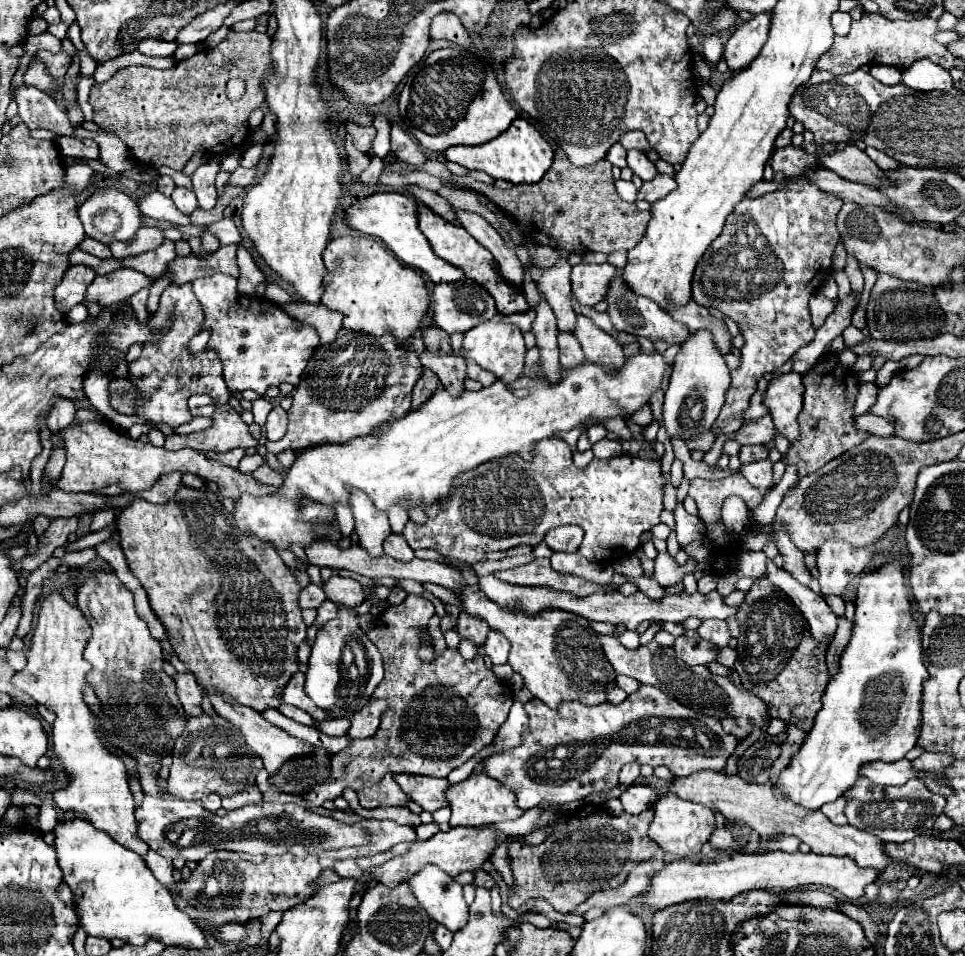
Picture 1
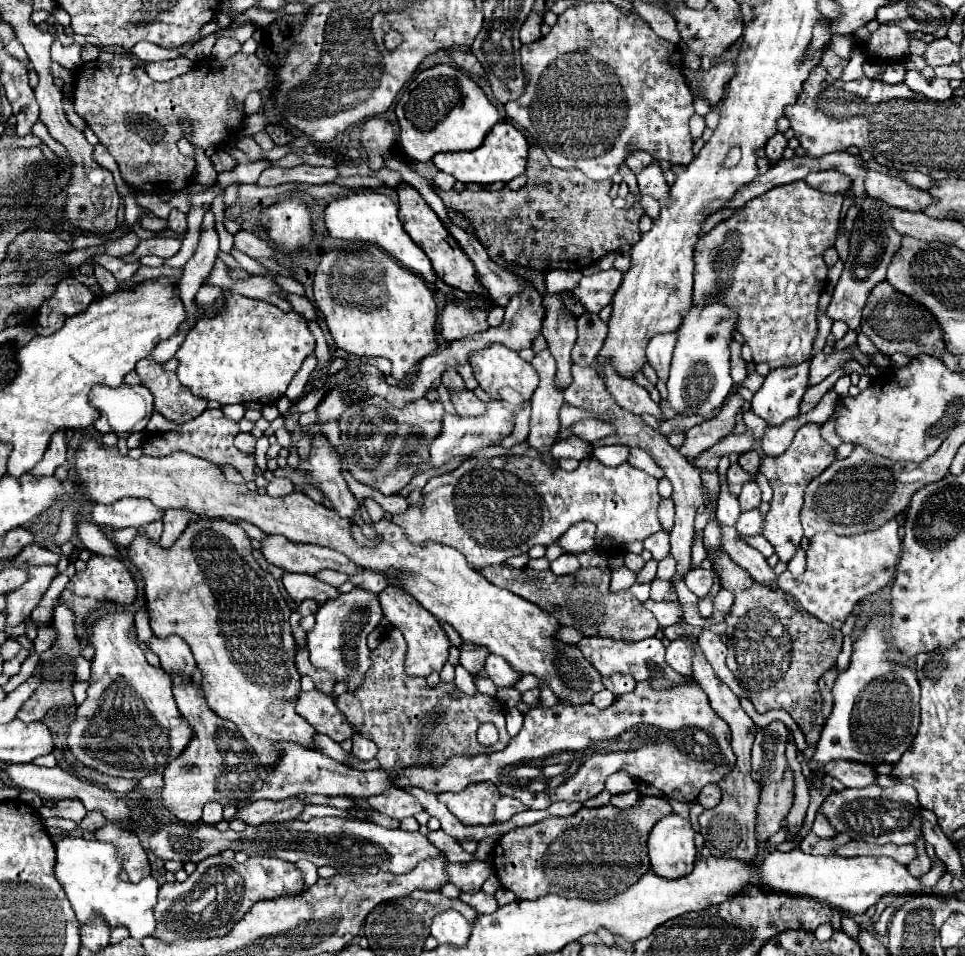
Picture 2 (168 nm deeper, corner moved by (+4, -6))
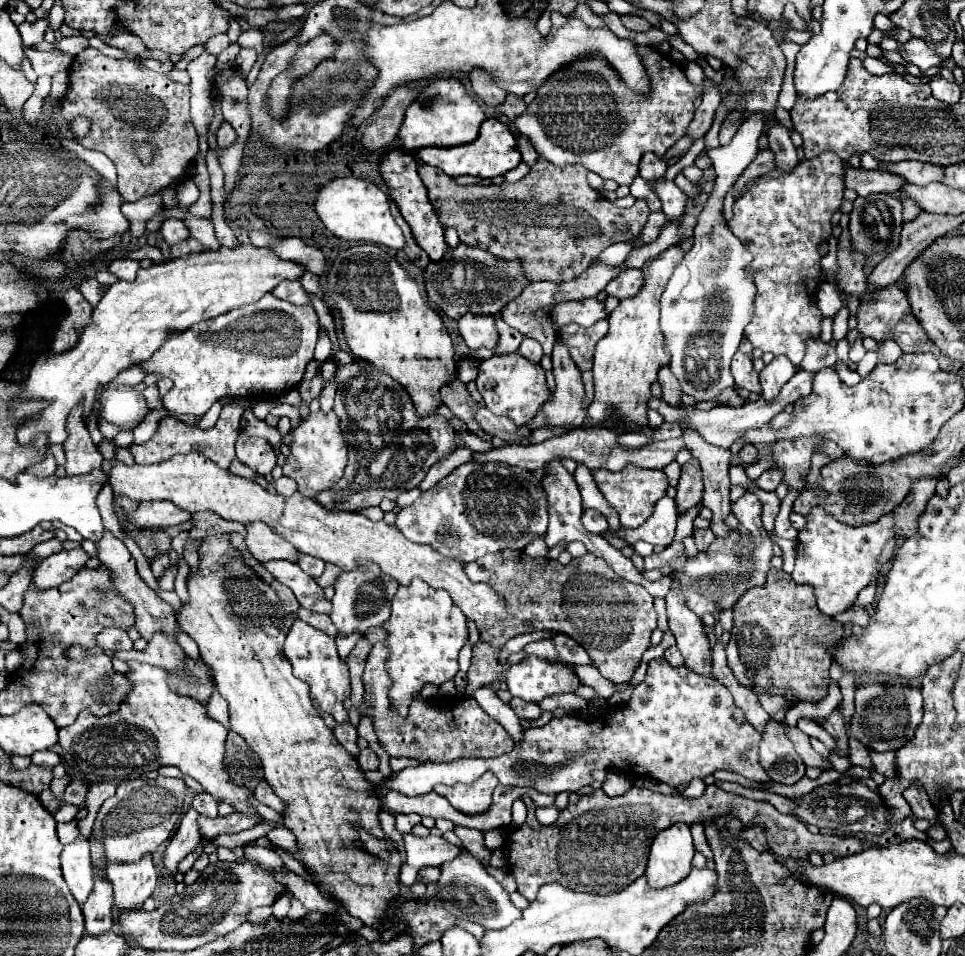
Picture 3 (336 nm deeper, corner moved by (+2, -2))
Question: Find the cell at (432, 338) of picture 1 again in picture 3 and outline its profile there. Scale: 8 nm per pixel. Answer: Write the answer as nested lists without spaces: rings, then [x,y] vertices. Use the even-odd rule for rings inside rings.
[[[453,379],[451,383],[447,383],[447,387],[441,387],[441,399],[443,403],[453,411],[453,415],[457,415],[467,429],[471,431],[481,431],[481,427],[475,421],[475,409],[477,409],[477,401],[473,401],[473,397],[469,395],[465,383],[461,383],[459,379]]]

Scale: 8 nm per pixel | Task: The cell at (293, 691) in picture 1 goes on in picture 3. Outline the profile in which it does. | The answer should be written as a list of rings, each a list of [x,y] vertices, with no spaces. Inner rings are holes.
[[[345,721],[345,723],[337,723],[333,727],[333,735],[339,739],[339,743],[353,755],[357,755],[357,731],[355,731],[355,725],[351,721]]]

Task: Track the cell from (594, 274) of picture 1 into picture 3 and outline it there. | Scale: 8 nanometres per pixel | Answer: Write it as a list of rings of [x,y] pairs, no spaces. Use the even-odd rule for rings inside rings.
[[[629,269],[629,271],[621,271],[621,275],[617,275],[617,279],[611,279],[605,287],[607,295],[613,295],[617,299],[625,299],[625,297],[633,297],[637,295],[637,291],[641,289],[643,283],[643,273],[639,269]]]

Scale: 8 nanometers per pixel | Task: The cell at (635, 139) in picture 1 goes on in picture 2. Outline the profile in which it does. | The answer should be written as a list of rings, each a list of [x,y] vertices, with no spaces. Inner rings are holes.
[[[635,151],[635,153],[631,153],[631,155],[627,157],[625,165],[627,165],[633,173],[639,173],[639,171],[641,171],[643,167],[647,167],[651,161],[653,161],[653,157],[647,155],[645,151]]]

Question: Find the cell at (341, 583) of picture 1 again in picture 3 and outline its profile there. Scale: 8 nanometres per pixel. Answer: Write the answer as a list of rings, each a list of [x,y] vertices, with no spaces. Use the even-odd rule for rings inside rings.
[[[269,561],[265,563],[265,569],[295,593],[301,607],[327,615],[331,613],[331,601],[325,597],[323,589],[299,565],[289,561]]]

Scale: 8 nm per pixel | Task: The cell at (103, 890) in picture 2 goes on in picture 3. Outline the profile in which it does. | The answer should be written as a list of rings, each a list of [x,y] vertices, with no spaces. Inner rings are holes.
[[[79,835],[73,843],[63,847],[61,869],[75,901],[83,905],[85,897],[89,897],[95,883],[93,865],[89,859],[89,841],[83,835]]]

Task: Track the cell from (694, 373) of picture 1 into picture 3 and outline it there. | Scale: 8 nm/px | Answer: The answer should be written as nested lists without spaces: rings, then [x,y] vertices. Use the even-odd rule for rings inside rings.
[[[759,113],[749,115],[729,145],[707,149],[713,169],[717,171],[715,191],[705,203],[705,209],[695,225],[693,247],[675,267],[661,295],[661,331],[667,339],[667,351],[671,355],[669,367],[681,383],[681,391],[693,395],[695,401],[717,399],[723,389],[735,387],[729,365],[735,351],[739,349],[743,329],[753,315],[755,285],[745,273],[745,267],[751,263],[751,253],[727,229],[721,207],[725,193],[731,189],[743,169],[755,159],[761,133],[763,117]]]

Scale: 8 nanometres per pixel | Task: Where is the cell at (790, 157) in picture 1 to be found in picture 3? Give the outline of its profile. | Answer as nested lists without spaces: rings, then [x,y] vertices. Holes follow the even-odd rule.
[[[845,165],[845,187],[857,191],[857,195],[867,197],[873,193],[895,193],[901,185],[905,185],[905,181],[897,175],[891,175],[887,171],[867,171],[867,169],[855,169]]]

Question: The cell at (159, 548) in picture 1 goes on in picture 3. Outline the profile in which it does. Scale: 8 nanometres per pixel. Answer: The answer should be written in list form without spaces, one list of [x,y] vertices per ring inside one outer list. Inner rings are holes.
[[[231,533],[201,539],[201,563],[197,573],[187,577],[187,591],[189,601],[181,603],[181,609],[177,611],[179,627],[199,645],[201,661],[211,669],[215,689],[229,703],[231,729],[239,733],[261,757],[265,781],[283,801],[287,801],[287,809],[283,811],[285,827],[289,827],[297,837],[303,865],[317,875],[325,891],[339,899],[353,917],[361,919],[367,927],[377,929],[385,921],[387,903],[399,895],[399,853],[393,851],[389,861],[381,861],[359,849],[357,831],[351,829],[353,823],[373,831],[377,839],[385,839],[377,819],[381,801],[377,799],[373,785],[365,781],[357,761],[345,751],[345,747],[341,747],[331,729],[323,723],[321,715],[313,709],[309,687],[293,675],[285,653],[281,651],[287,619],[287,615],[279,619],[281,601],[269,583],[257,579],[257,575],[245,567],[241,553],[231,545]]]

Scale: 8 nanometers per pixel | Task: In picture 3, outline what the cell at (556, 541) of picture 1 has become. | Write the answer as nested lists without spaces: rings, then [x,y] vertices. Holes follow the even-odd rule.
[[[587,509],[583,511],[583,527],[589,531],[589,533],[595,533],[595,535],[601,535],[607,531],[607,519],[599,513],[599,511],[593,511],[593,509]]]

